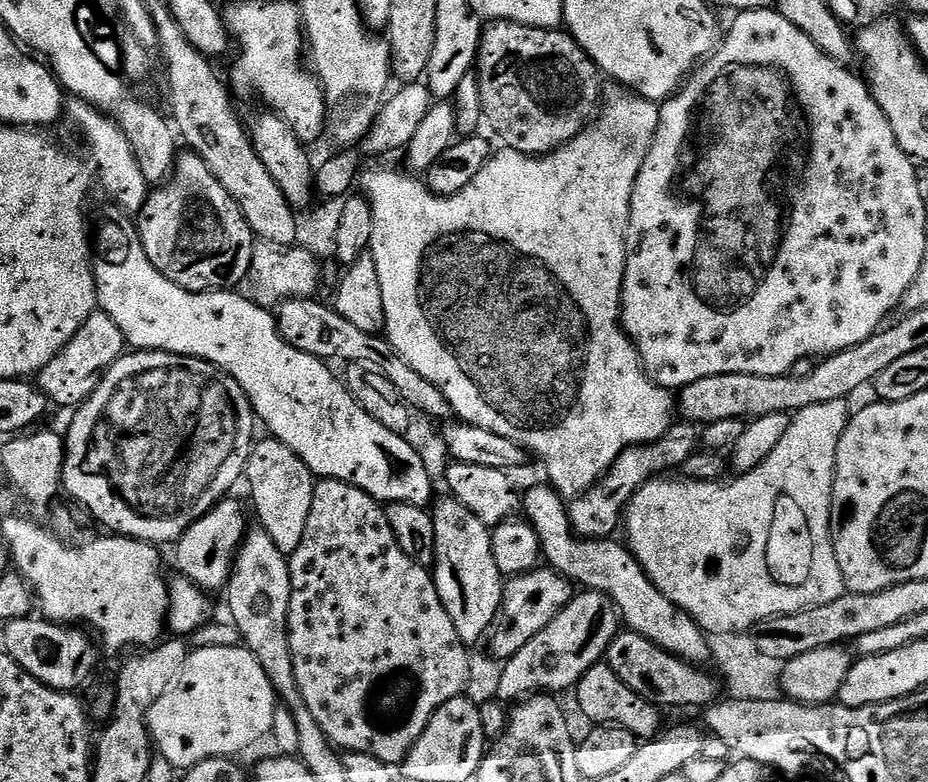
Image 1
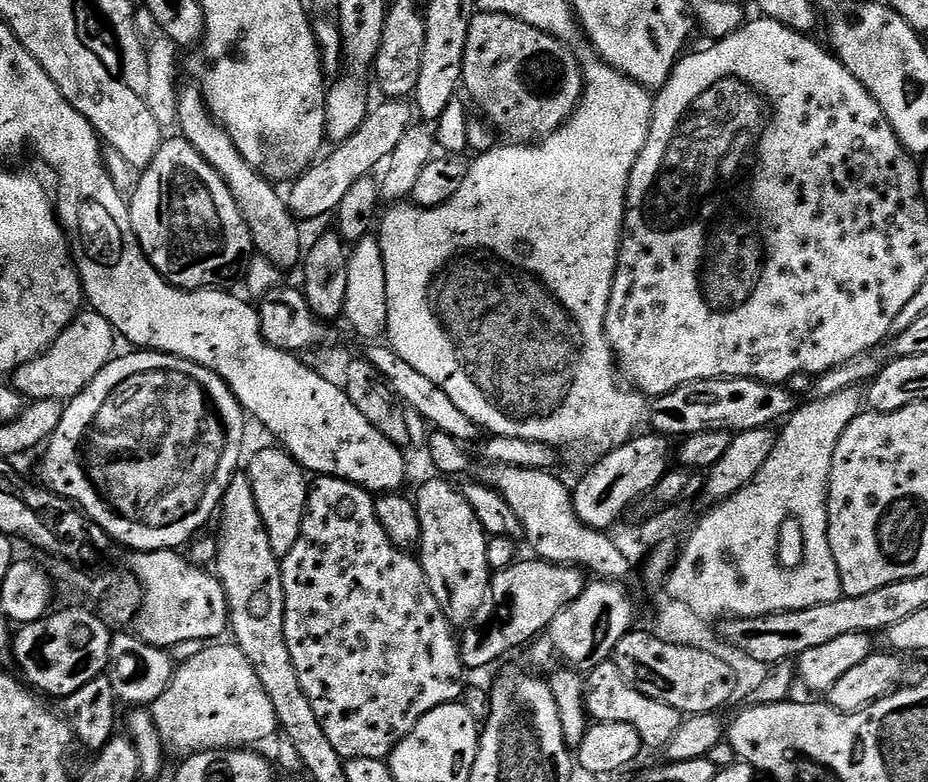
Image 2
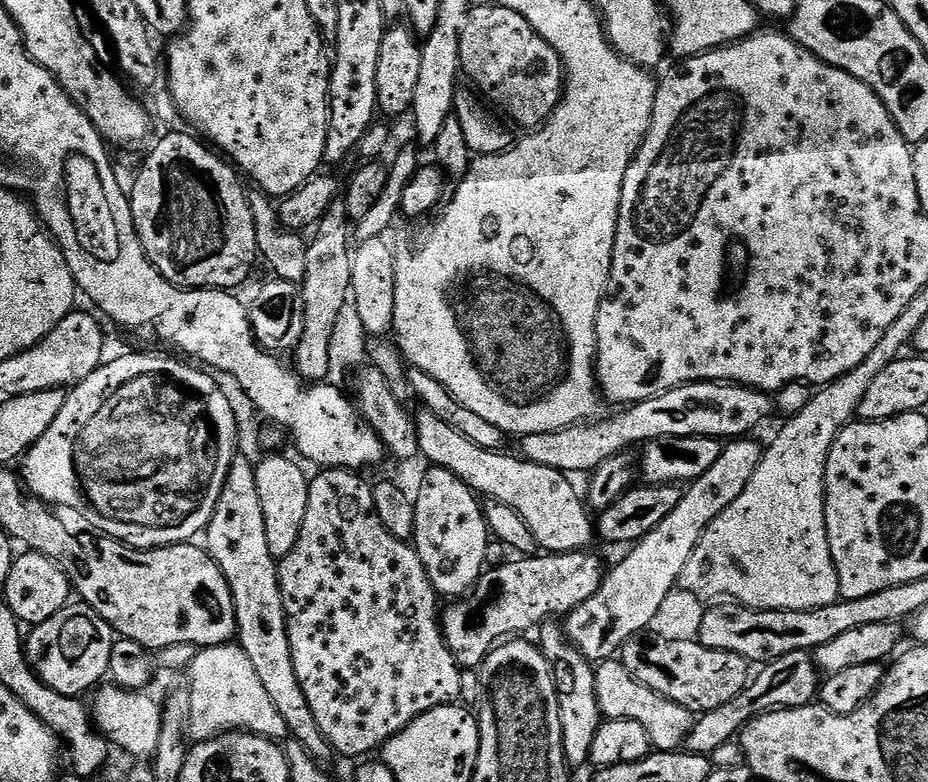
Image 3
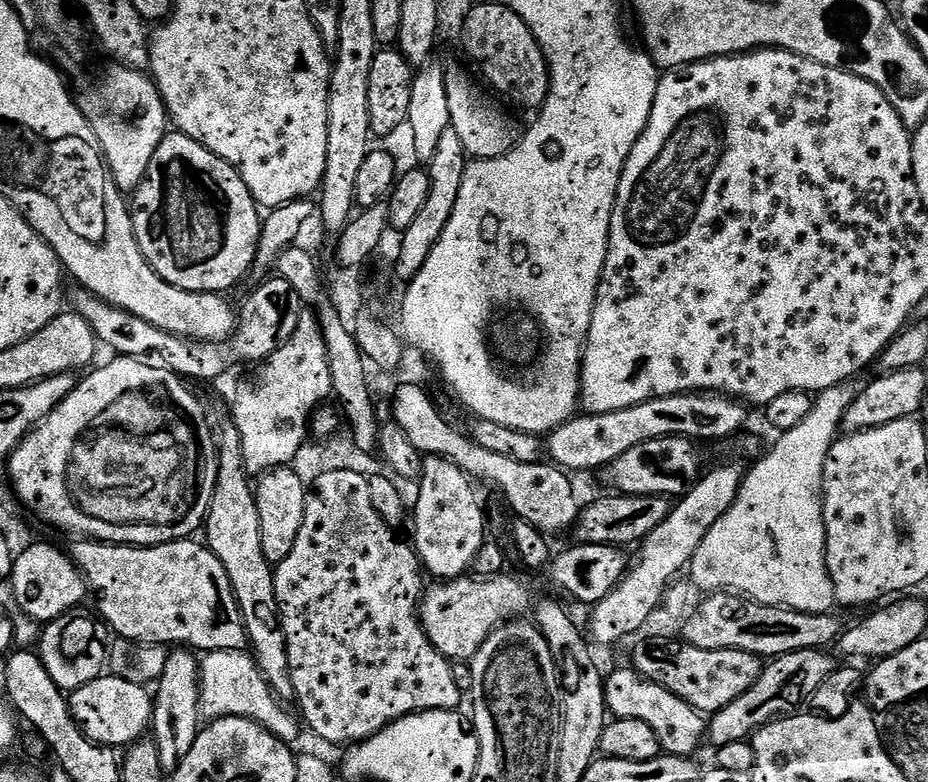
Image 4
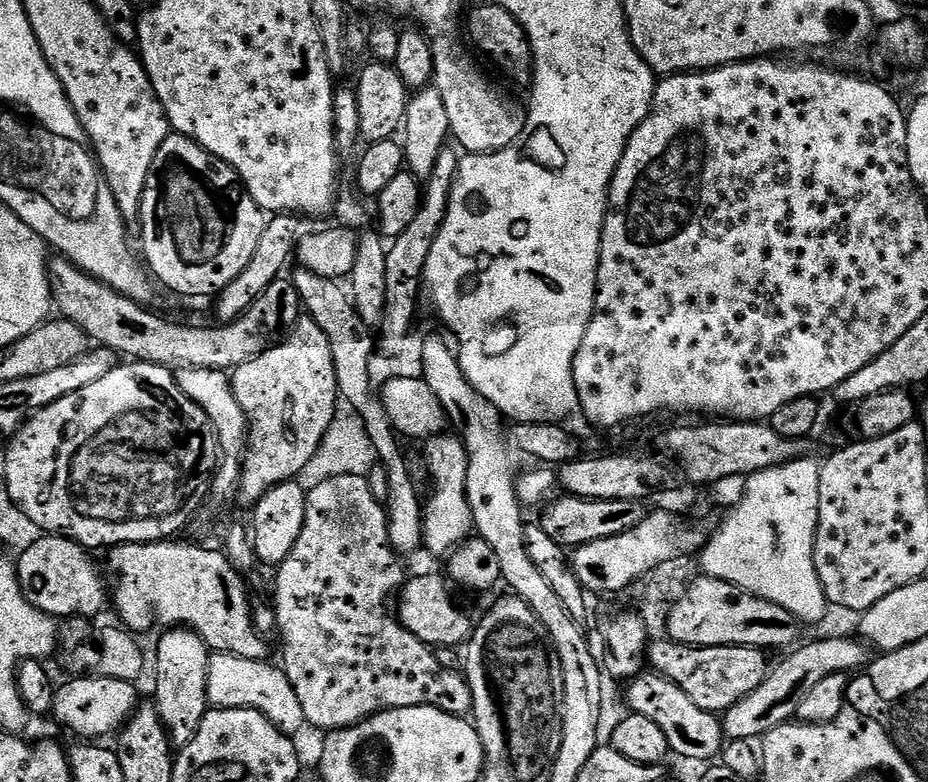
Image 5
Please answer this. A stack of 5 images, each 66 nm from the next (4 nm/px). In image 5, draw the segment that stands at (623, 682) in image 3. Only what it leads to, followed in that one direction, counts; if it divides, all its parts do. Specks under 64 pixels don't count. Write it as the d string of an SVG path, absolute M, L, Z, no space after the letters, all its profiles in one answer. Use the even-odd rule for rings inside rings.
M641 674L627 688L627 711L633 716L650 718L650 722L654 722L654 726L666 734L666 742L675 755L677 752L684 760L712 760L721 755L726 743L721 717L702 710L702 706L694 706L694 702L686 698L677 684L659 674Z

